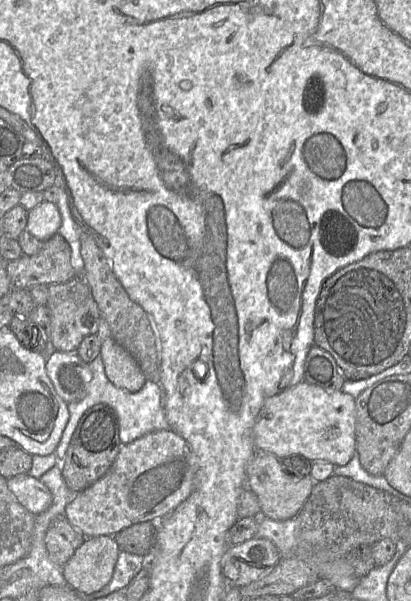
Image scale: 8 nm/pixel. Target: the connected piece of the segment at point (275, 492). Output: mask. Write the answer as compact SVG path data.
M257 451L247 467L247 487L258 498L261 516L275 521L295 517L309 498L315 483L310 476L296 477L290 475L284 469L280 459L263 451Z

